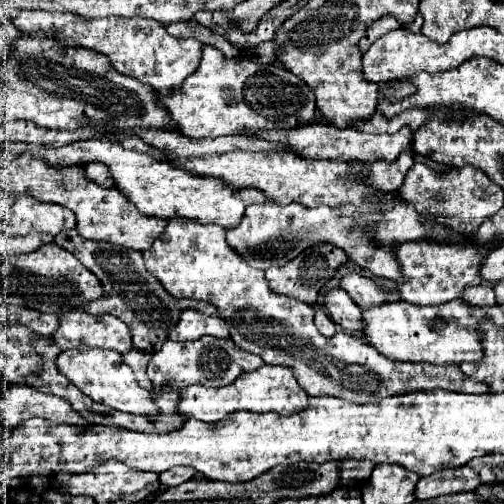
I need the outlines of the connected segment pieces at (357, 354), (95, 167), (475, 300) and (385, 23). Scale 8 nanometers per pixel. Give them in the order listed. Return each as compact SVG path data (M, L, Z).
M169 219L165 231L143 251L143 259L147 271L159 279L169 295L215 305L217 313L229 323L231 339L239 343L243 351L259 355L269 365L293 367L297 381L301 381L301 387L313 397L331 395L351 403L373 403L411 389L489 393L485 383L465 377L457 365L391 361L383 359L369 343L351 333L339 331L333 337L321 335L313 323L313 307L275 293L265 279L265 271L253 269L243 255L229 247L225 241L225 227L221 225Z
M103 163L85 165L85 175L93 183L97 183L99 187L113 187L113 179L111 179L111 175L109 175L109 171L107 171L107 167Z
M473 285L473 287L465 287L461 299L465 299L465 303L469 305L477 305L477 307L489 307L495 305L495 291L491 285Z
M389 15L377 19L377 21L375 21L367 31L365 31L365 35L361 37L361 41L359 41L359 51L365 53L365 51L369 49L369 45L371 45L377 37L381 37L381 35L385 35L385 33L397 29L397 27L399 27L399 23L397 23L395 19L391 19Z

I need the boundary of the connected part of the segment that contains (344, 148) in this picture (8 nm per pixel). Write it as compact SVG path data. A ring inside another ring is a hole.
M309 123L305 127L295 127L295 129L275 129L275 131L263 131L259 135L261 139L285 143L293 147L293 151L301 157L307 159L333 159L333 161L349 161L357 159L363 163L375 163L375 161L387 161L393 163L401 155L401 151L413 147L413 131L409 127L401 127L393 135L371 135L363 131L355 131L353 127L347 129L337 129L327 123Z

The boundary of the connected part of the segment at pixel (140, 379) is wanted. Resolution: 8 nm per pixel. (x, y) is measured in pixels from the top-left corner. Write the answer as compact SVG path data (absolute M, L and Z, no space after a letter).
M131 349L129 353L125 353L125 355L123 355L123 359L125 359L125 363L133 369L137 383L139 383L141 387L145 387L145 389L151 389L151 383L149 383L147 375L145 375L145 367L147 367L147 363L149 363L151 355L149 355L149 353L145 353L145 351Z

